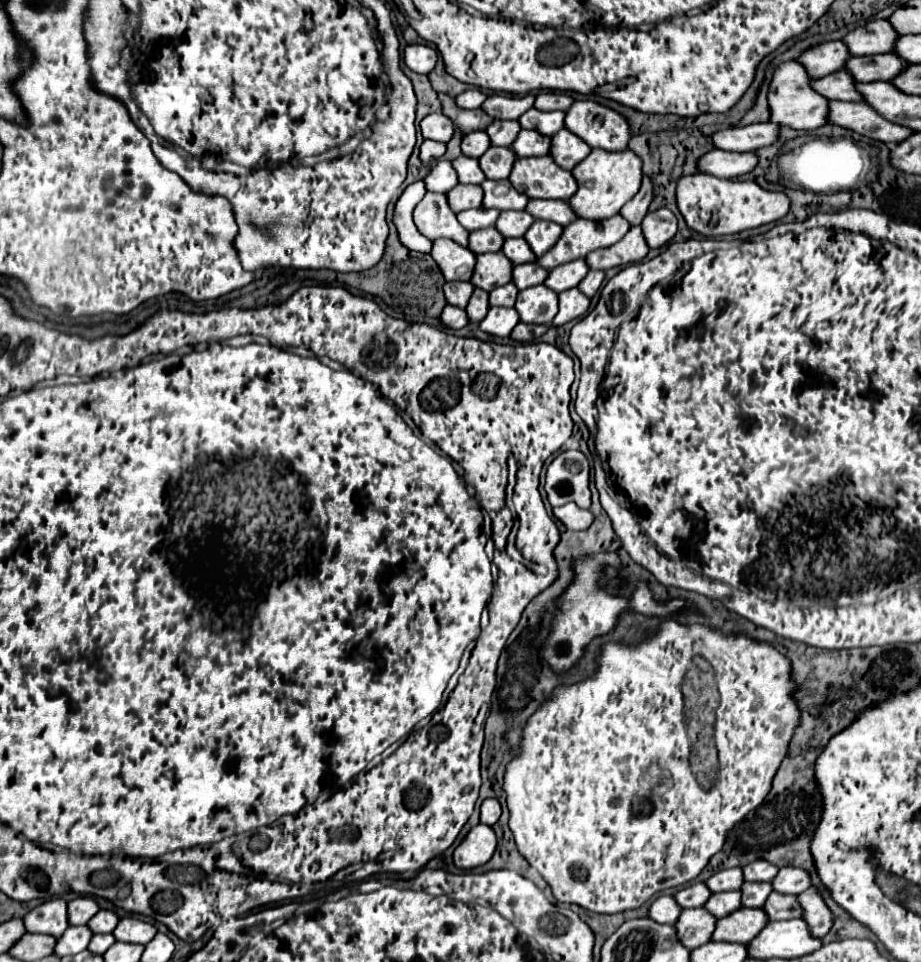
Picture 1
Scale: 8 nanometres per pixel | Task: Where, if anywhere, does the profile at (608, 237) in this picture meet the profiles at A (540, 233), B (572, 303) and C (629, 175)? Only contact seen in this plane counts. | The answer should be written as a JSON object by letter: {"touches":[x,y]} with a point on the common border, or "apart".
{"A":{"touches":[552,246]},"B":"apart","C":{"touches":[597,219]}}

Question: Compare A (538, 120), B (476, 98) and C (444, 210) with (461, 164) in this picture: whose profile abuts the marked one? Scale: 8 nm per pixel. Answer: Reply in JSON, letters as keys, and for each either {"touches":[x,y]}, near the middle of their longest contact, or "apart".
{"A":"apart","B":"apart","C":"apart"}

